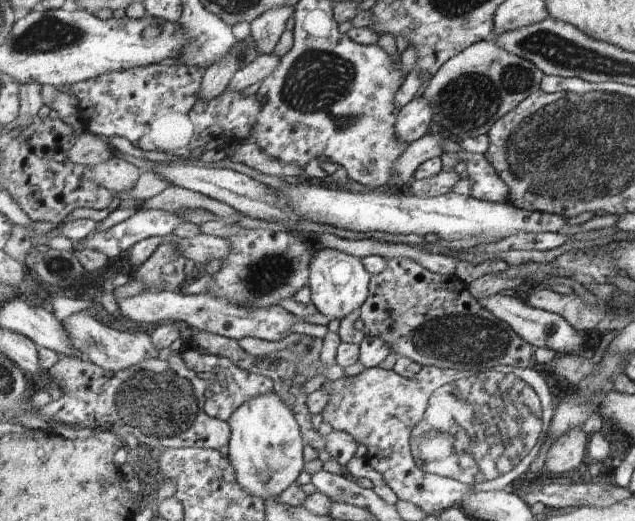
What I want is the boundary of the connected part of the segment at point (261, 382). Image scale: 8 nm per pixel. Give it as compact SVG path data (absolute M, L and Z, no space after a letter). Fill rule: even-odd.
M225 357L220 360L219 370L227 377L228 384L227 388L204 401L205 412L211 418L229 422L240 406L274 390L274 382L270 378L240 370L238 366L234 366L233 360Z

